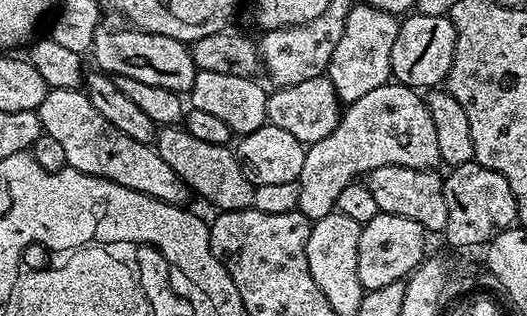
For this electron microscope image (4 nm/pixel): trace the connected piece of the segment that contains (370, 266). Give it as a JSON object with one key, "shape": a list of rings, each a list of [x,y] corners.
{"shape":[[[377,213],[370,222],[364,223],[359,236],[359,280],[363,288],[374,290],[405,279],[426,257],[427,231],[407,216]]]}

